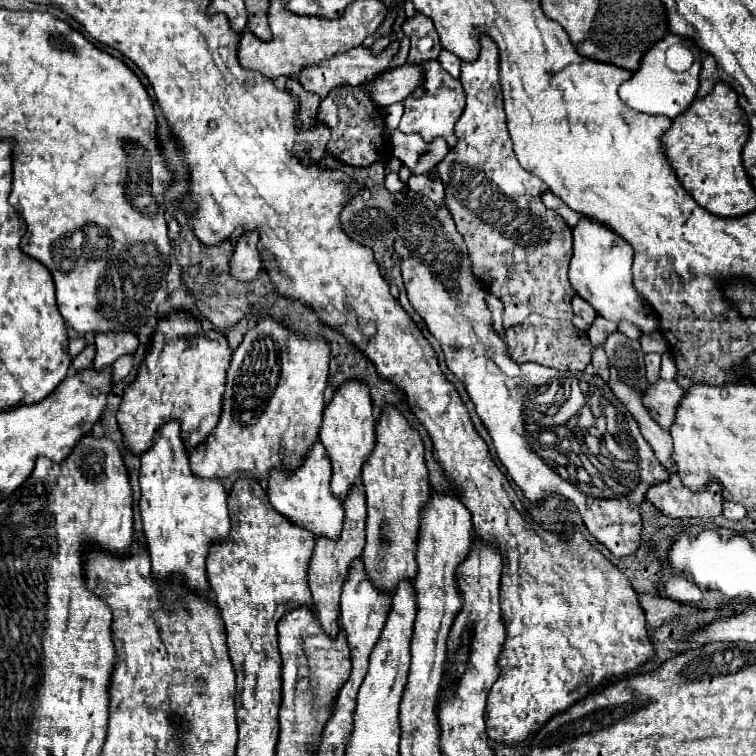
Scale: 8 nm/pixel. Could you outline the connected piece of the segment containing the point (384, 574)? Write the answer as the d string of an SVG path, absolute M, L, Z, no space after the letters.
M384 405L382 415L376 425L376 447L366 459L366 467L362 467L362 485L366 487L368 501L368 519L366 519L366 547L362 553L366 573L370 579L382 587L386 593L394 593L400 579L412 579L416 575L416 539L418 539L418 521L424 503L430 499L430 483L428 469L424 463L424 445L420 433L406 421L406 417L394 407Z

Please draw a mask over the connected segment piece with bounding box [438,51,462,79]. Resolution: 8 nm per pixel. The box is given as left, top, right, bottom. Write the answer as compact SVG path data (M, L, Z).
M442 51L440 53L440 57L438 57L438 61L440 61L440 65L454 77L454 79L458 79L460 77L460 59L458 57L454 57L450 51Z

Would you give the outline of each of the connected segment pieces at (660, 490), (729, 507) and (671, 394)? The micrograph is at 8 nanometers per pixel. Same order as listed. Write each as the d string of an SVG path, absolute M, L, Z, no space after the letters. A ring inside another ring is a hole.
M670 475L670 481L650 487L646 499L672 519L686 519L686 517L714 519L722 515L724 503L722 487L718 483L710 483L706 491L692 493L688 487L682 485L678 475Z
M726 501L726 503L724 503L724 517L734 519L734 521L740 521L740 519L746 517L746 509L744 509L742 505L736 505L736 503Z
M660 379L656 385L650 385L646 395L642 397L650 415L660 423L664 431L670 431L670 423L674 423L674 415L678 409L678 399L682 399L684 389L674 381Z

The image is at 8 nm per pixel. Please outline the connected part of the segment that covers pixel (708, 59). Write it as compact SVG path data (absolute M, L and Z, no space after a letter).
M704 55L702 57L702 69L700 69L700 87L698 87L698 97L704 97L712 91L714 83L718 81L718 69L716 69L716 61L712 55Z

